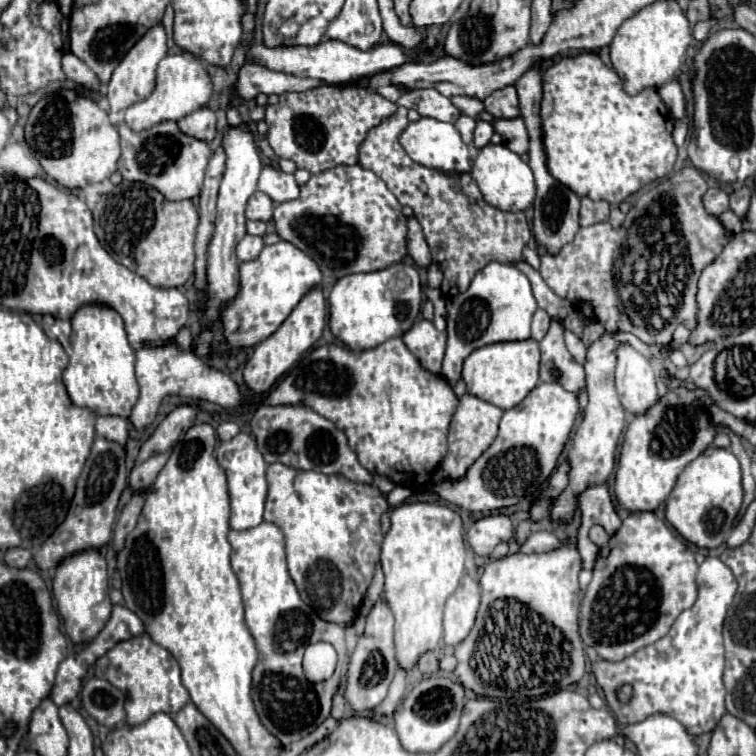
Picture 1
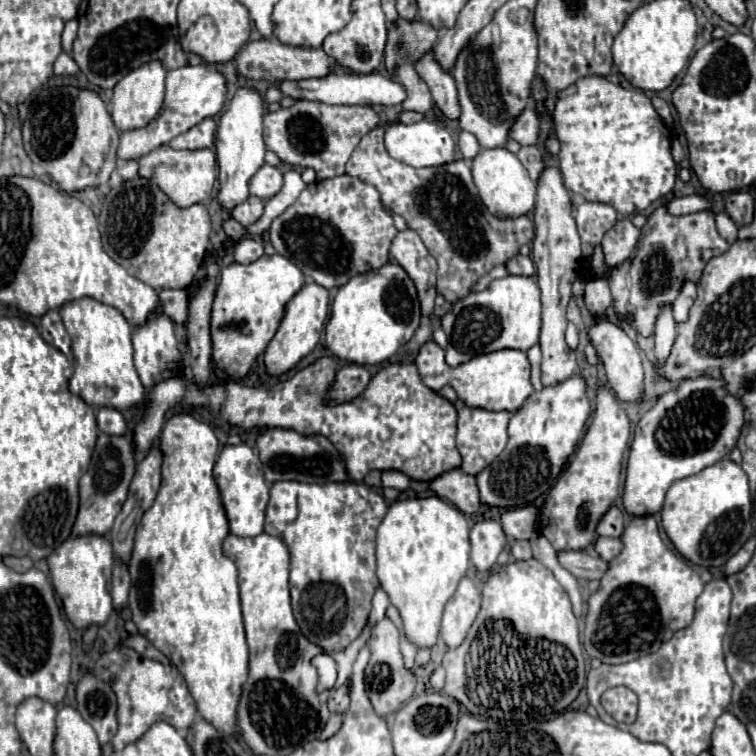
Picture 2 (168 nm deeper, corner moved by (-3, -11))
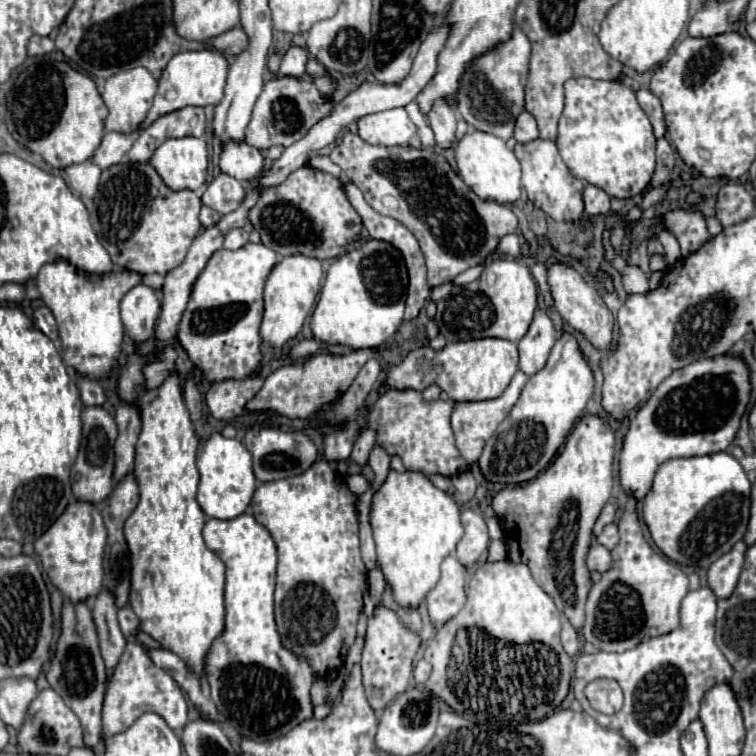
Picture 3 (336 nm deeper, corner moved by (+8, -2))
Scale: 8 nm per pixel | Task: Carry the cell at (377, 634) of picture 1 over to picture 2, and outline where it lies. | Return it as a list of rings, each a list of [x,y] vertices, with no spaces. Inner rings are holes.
[[[384,617],[382,621],[378,621],[372,627],[372,637],[368,641],[368,647],[370,647],[372,655],[370,655],[370,661],[368,661],[366,671],[364,671],[366,693],[368,693],[368,699],[374,707],[374,711],[380,717],[386,717],[386,715],[398,711],[400,705],[410,699],[414,685],[416,685],[416,677],[412,671],[406,671],[406,667],[404,667],[402,653],[400,653],[400,633],[388,617]]]

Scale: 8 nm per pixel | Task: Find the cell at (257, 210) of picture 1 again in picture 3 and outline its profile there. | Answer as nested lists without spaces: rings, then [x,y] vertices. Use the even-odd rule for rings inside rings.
[[[219,174],[211,180],[207,190],[203,192],[203,206],[217,210],[219,214],[229,214],[241,206],[245,198],[245,188],[239,180],[229,174]]]

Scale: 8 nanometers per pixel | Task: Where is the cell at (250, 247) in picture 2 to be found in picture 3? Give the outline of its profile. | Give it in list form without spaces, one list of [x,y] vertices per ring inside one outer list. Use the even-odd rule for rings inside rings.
[[[233,228],[233,230],[229,230],[229,234],[225,234],[223,248],[227,248],[227,250],[239,250],[247,242],[249,242],[249,234],[243,228]]]

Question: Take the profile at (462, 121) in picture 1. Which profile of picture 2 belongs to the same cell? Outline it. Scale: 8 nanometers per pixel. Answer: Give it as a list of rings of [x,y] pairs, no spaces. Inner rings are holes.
[[[460,131],[460,139],[458,139],[458,147],[464,159],[474,159],[480,153],[480,145],[476,141],[476,137],[468,131]]]

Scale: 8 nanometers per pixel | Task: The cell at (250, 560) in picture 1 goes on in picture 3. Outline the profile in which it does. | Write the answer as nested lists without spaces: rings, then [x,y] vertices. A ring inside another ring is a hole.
[[[241,514],[233,520],[209,518],[203,528],[203,540],[227,568],[225,630],[213,640],[205,658],[211,700],[241,734],[253,740],[279,738],[313,716],[309,688],[315,674],[307,660],[285,650],[279,640],[273,618],[275,542],[251,514]]]

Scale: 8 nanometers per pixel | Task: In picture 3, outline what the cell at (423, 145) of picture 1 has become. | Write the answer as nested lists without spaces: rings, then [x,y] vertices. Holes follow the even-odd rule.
[[[405,108],[367,114],[357,120],[357,134],[375,146],[407,146],[417,144],[417,128],[409,120]]]

